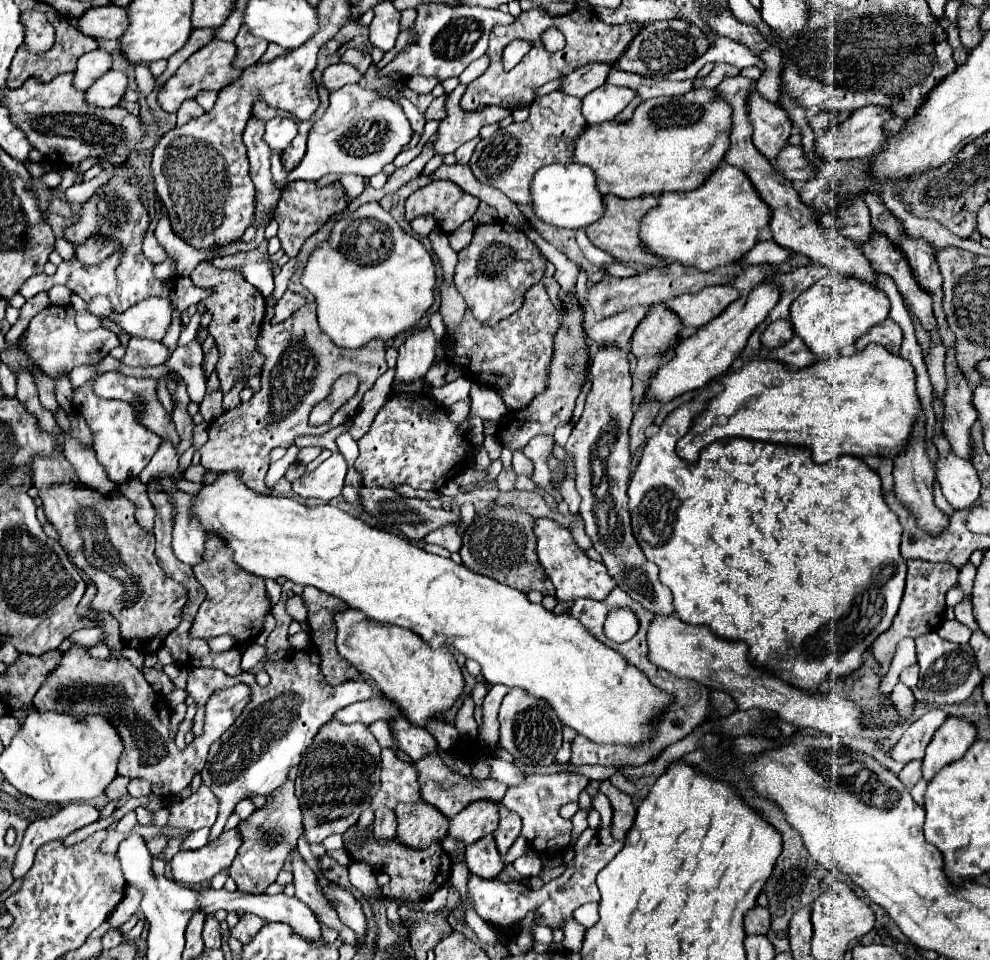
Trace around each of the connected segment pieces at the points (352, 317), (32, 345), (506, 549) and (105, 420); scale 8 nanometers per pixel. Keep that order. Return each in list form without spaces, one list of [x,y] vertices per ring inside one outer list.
[[[378,202],[360,206],[348,220],[334,224],[330,240],[320,244],[308,258],[302,284],[314,294],[318,304],[320,328],[332,338],[338,348],[362,348],[372,340],[394,340],[408,330],[414,330],[422,316],[434,304],[436,270],[430,252],[412,234],[404,232],[398,222],[384,212]]]
[[[68,304],[68,306],[48,306],[40,314],[36,314],[28,324],[26,330],[28,354],[52,378],[68,376],[76,366],[98,366],[106,356],[110,356],[110,350],[120,346],[120,340],[114,332],[106,328],[82,332],[76,328],[74,320],[76,320],[76,310]]]
[[[508,504],[492,506],[488,510],[488,516],[486,514],[476,516],[462,534],[462,548],[460,548],[462,562],[474,572],[500,580],[502,584],[508,584],[512,588],[524,590],[526,594],[538,590],[542,594],[554,596],[554,586],[546,576],[544,568],[536,560],[536,536],[532,532],[532,526],[534,518],[526,510]]]
[[[94,374],[88,382],[84,382],[78,388],[74,388],[72,408],[80,416],[84,416],[84,420],[90,426],[90,430],[94,432],[96,458],[104,466],[108,478],[112,482],[122,482],[128,476],[138,476],[144,470],[144,466],[150,462],[150,458],[154,456],[154,452],[158,450],[162,440],[160,440],[160,436],[152,434],[144,424],[138,422],[136,412],[134,412],[134,408],[130,404],[126,404],[122,400],[98,398],[94,394],[94,390],[92,390],[92,384],[98,380],[98,376],[100,374]]]

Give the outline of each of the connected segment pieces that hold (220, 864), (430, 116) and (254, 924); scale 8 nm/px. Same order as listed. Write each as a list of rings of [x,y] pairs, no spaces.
[[[226,830],[214,842],[200,850],[180,850],[172,860],[170,868],[176,882],[200,884],[212,880],[222,868],[228,868],[242,844],[240,830]]]
[[[440,96],[438,100],[432,100],[432,104],[430,104],[428,112],[424,114],[424,118],[426,118],[426,120],[442,120],[442,118],[446,116],[444,100],[446,100],[446,96]]]
[[[244,914],[244,916],[238,920],[238,924],[236,924],[234,928],[230,928],[230,930],[228,930],[228,934],[230,934],[232,938],[240,940],[242,944],[248,944],[264,924],[266,924],[266,922],[264,922],[264,920],[260,920],[258,916]]]

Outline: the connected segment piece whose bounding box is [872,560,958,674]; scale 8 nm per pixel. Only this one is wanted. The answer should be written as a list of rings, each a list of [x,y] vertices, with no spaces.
[[[908,560],[906,590],[904,590],[900,610],[896,614],[896,620],[892,622],[892,628],[888,628],[888,632],[880,634],[878,640],[872,644],[872,652],[874,652],[876,660],[882,666],[882,674],[888,672],[890,660],[896,652],[896,644],[902,638],[906,638],[906,636],[918,638],[926,632],[936,630],[936,626],[942,622],[944,610],[946,610],[944,596],[952,586],[956,586],[956,578],[958,578],[958,568],[952,566],[952,564],[934,564],[934,562],[926,562],[926,560]]]

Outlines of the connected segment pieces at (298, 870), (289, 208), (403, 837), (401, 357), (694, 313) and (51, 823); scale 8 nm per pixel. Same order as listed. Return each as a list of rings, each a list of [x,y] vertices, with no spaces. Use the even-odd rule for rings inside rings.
[[[298,848],[292,850],[292,874],[294,874],[294,888],[296,888],[296,898],[300,898],[308,908],[316,914],[318,920],[322,920],[326,926],[332,926],[340,932],[340,938],[348,944],[356,944],[356,934],[340,922],[336,916],[334,908],[330,908],[328,900],[324,898],[322,890],[316,886],[316,874],[308,868],[306,860],[300,856]]]
[[[290,182],[284,192],[282,198],[276,206],[274,212],[274,220],[278,222],[278,238],[282,242],[282,250],[294,258],[300,250],[300,246],[304,244],[306,238],[310,238],[332,214],[336,214],[340,208],[344,208],[344,204],[348,204],[344,200],[344,192],[342,188],[334,188],[332,184],[328,188],[316,188],[314,182]]]
[[[420,800],[418,804],[398,804],[398,840],[410,848],[426,848],[432,840],[442,840],[448,832],[448,818],[432,804]]]
[[[416,330],[410,334],[404,344],[398,348],[398,364],[396,364],[396,384],[412,384],[422,380],[434,362],[436,340],[432,330]]]
[[[710,286],[698,294],[686,294],[664,302],[670,310],[674,310],[682,324],[700,328],[716,318],[730,302],[734,302],[740,292],[734,286]]]
[[[66,804],[58,814],[30,822],[30,826],[24,834],[22,846],[16,854],[14,878],[22,878],[30,870],[34,854],[42,844],[52,842],[52,840],[62,840],[70,832],[94,822],[96,820],[94,812],[98,812],[98,810],[88,804]]]

